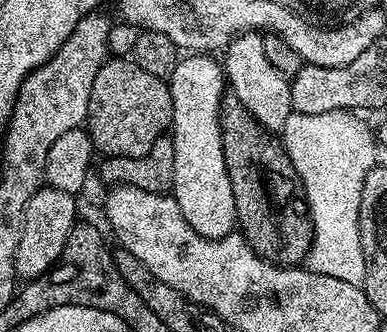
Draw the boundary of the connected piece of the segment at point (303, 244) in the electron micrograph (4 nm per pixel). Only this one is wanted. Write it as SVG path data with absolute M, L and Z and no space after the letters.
M237 97L225 98L222 107L222 146L228 179L232 183L237 228L246 241L267 261L294 267L307 260L313 227L286 150L267 135Z

